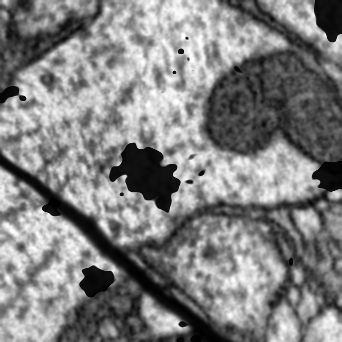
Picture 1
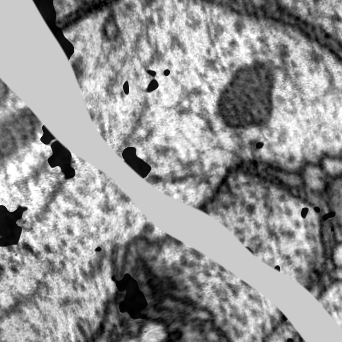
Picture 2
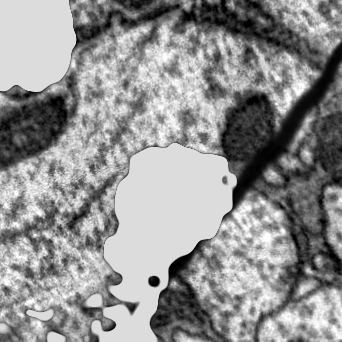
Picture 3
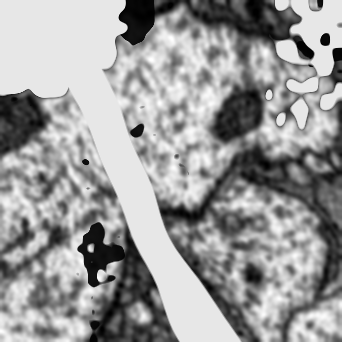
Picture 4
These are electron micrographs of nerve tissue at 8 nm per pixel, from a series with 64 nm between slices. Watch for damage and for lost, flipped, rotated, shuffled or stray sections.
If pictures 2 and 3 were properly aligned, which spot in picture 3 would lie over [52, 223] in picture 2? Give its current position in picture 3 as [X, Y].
[78, 220]

